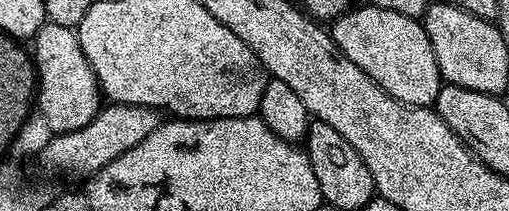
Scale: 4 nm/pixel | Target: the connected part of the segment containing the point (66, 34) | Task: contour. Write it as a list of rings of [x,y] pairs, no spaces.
[[[47,22],[40,28],[40,32],[32,39],[32,57],[36,63],[36,106],[42,109],[42,118],[51,126],[54,134],[67,134],[76,128],[84,128],[100,109],[100,87],[98,77],[94,75],[93,68],[84,52],[80,48],[80,40],[74,30],[64,28],[60,24]]]

